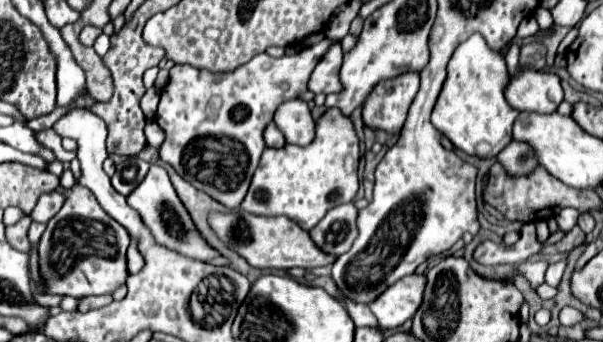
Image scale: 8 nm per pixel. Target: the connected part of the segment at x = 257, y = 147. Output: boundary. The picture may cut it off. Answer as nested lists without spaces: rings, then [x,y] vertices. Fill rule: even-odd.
[[[324,37],[320,43],[280,59],[260,53],[226,73],[212,73],[192,65],[174,65],[156,111],[156,123],[166,133],[158,149],[160,159],[172,165],[176,173],[196,189],[208,193],[228,209],[238,209],[260,155],[266,149],[262,141],[264,127],[272,121],[280,103],[296,99],[306,91],[310,73],[332,43],[336,43],[336,39]]]

